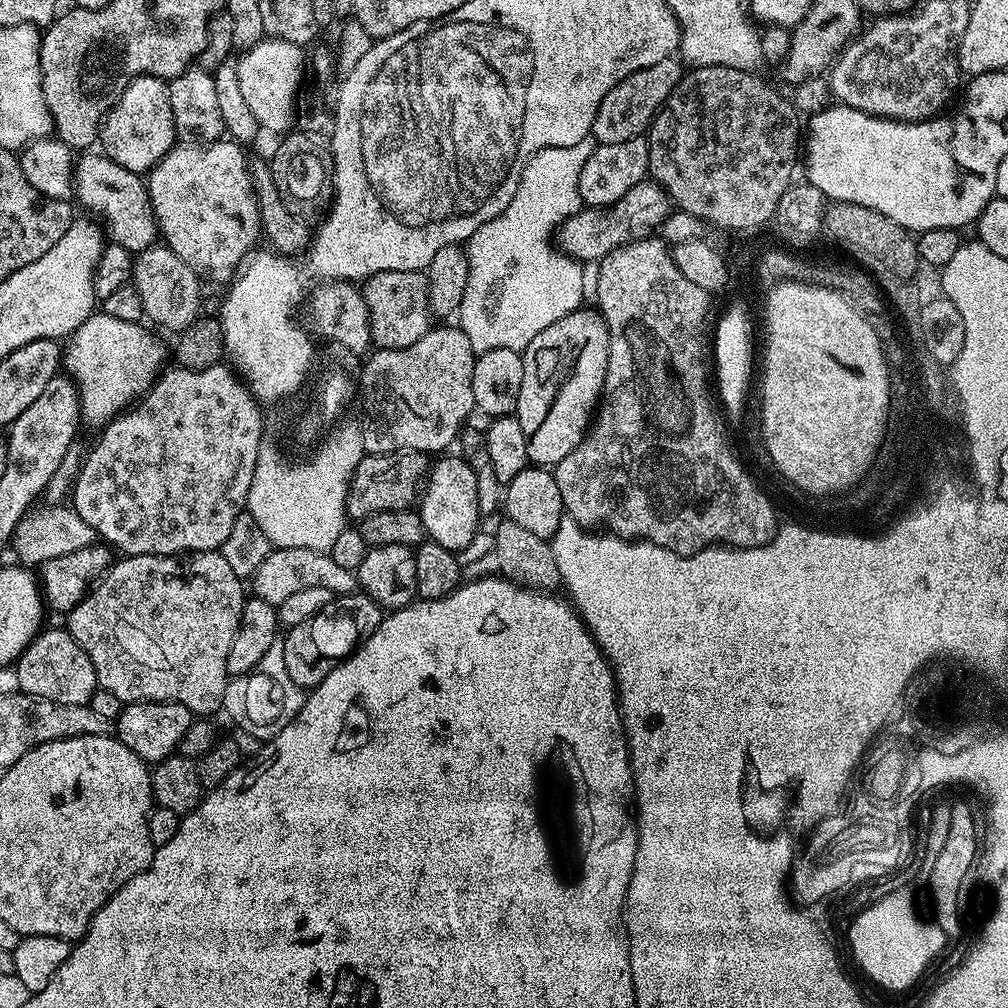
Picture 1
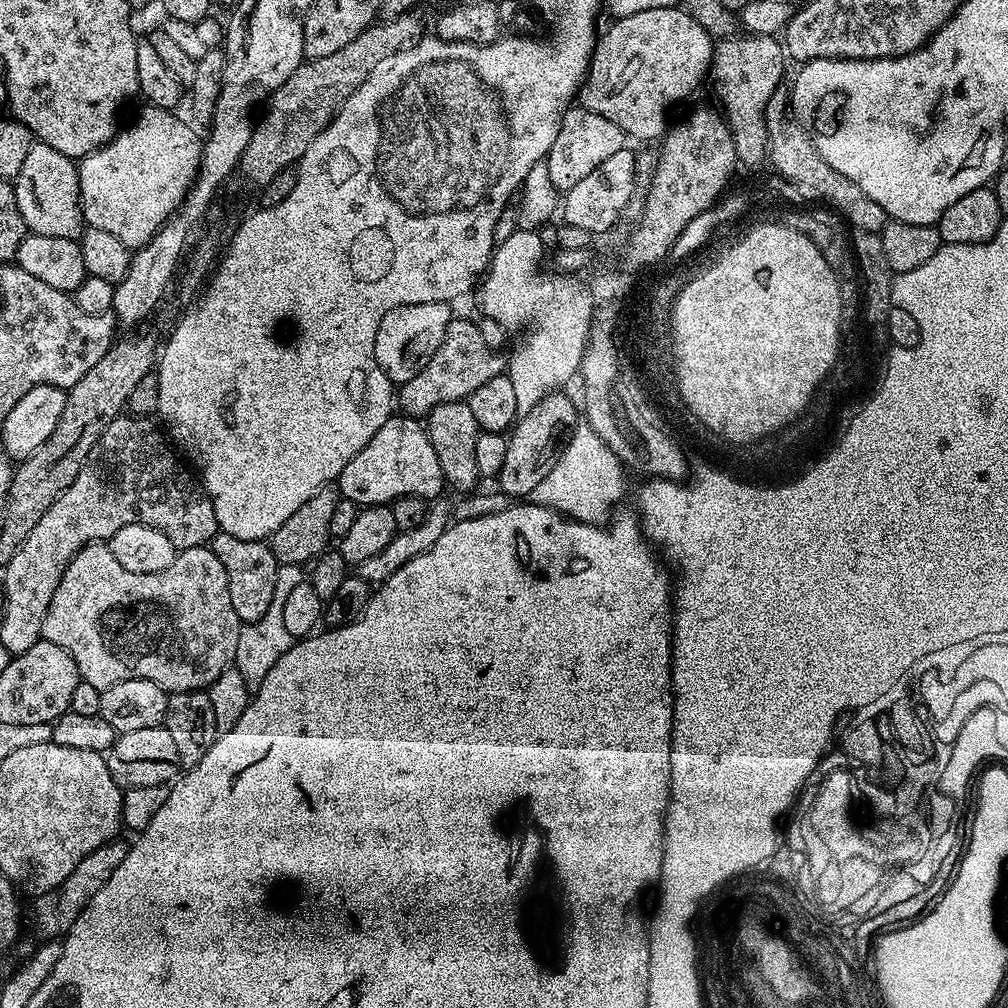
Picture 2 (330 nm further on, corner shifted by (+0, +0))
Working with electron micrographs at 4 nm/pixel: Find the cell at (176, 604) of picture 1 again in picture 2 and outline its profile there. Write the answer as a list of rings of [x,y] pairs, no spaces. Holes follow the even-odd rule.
[[[97,542],[85,546],[66,566],[66,570],[58,582],[58,588],[54,590],[50,610],[46,610],[46,618],[42,622],[40,635],[43,639],[54,642],[54,646],[62,646],[68,651],[70,658],[74,658],[74,662],[78,666],[80,679],[90,682],[90,686],[103,690],[114,686],[119,680],[149,680],[154,682],[154,686],[171,694],[174,692],[198,692],[211,688],[212,683],[235,661],[241,627],[242,622],[238,618],[238,614],[234,614],[234,605],[230,603],[230,586],[226,582],[226,570],[222,566],[222,562],[218,562],[211,547],[185,548],[177,551],[174,562],[170,562],[170,566],[166,566],[166,570],[154,574],[134,574],[134,570],[126,570],[126,566],[122,566],[122,562],[118,562],[118,558],[114,558],[107,543]]]

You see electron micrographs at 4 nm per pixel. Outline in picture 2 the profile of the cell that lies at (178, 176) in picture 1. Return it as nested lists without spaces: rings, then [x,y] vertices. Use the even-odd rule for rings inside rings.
[[[144,106],[129,128],[121,127],[108,143],[79,161],[80,209],[84,212],[85,225],[114,234],[129,250],[138,249],[154,238],[156,231],[184,203],[200,172],[201,133],[196,133],[197,129],[187,119],[179,120],[175,114],[167,108]]]

